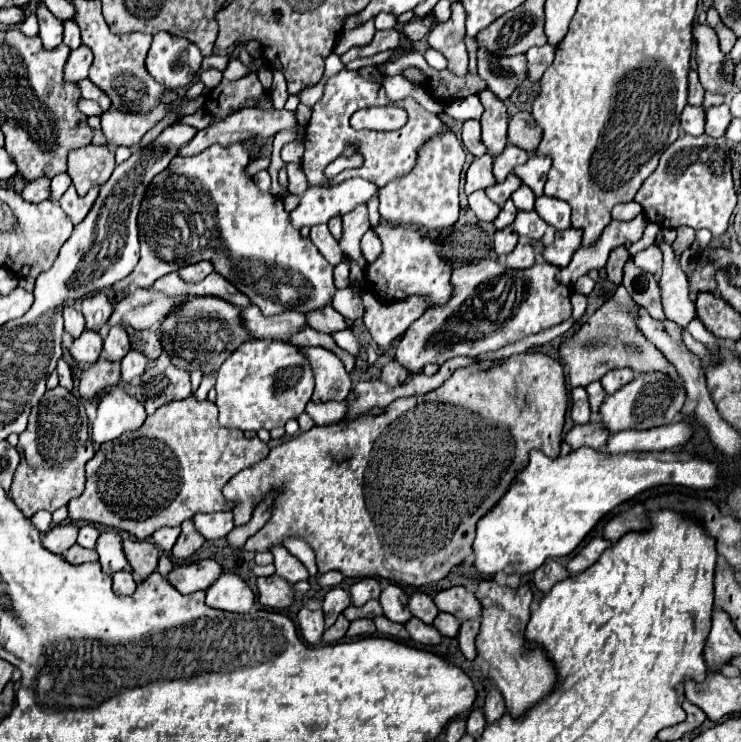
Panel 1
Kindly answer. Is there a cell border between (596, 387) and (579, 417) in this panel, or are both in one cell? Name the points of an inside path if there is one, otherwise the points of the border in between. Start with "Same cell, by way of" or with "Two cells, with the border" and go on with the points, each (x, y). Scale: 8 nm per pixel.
Two cells, with the border (586, 389), (586, 392), (589, 396), (589, 405), (591, 408), (591, 413), (593, 416)

